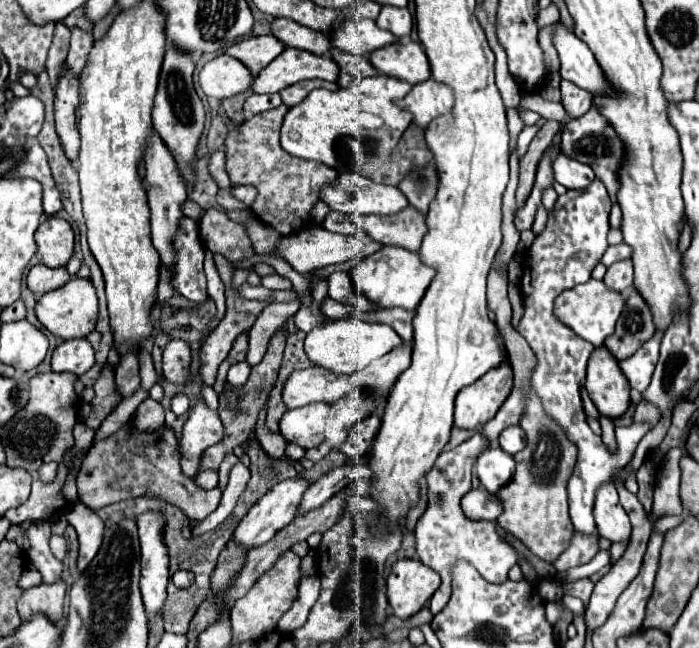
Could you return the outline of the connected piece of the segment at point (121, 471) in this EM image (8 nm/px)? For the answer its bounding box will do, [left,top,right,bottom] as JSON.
[76,422,222,520]

